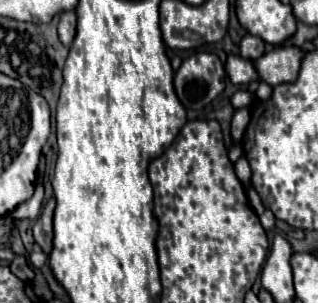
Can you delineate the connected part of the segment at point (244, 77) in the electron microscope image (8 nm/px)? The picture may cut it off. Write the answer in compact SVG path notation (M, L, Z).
M230 53L226 59L226 73L234 85L242 85L242 83L250 83L252 79L258 79L254 63L234 53Z

